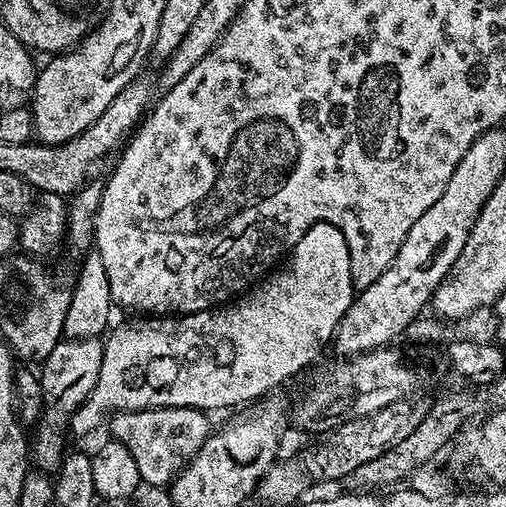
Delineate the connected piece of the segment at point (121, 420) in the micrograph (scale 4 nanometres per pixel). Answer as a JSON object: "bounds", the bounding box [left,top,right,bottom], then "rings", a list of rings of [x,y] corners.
{"bounds":[109,406,213,487],"rings":[[[183,406],[117,412],[109,421],[110,436],[128,448],[129,455],[133,455],[140,481],[167,487],[211,436],[213,424],[207,417],[210,416],[204,410]]]}

